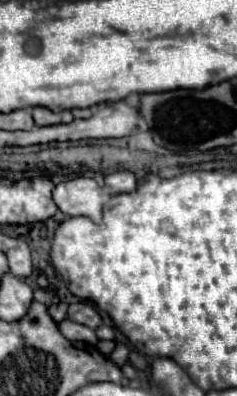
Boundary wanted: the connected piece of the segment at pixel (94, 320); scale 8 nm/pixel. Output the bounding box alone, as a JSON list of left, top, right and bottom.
[68,302,102,330]

